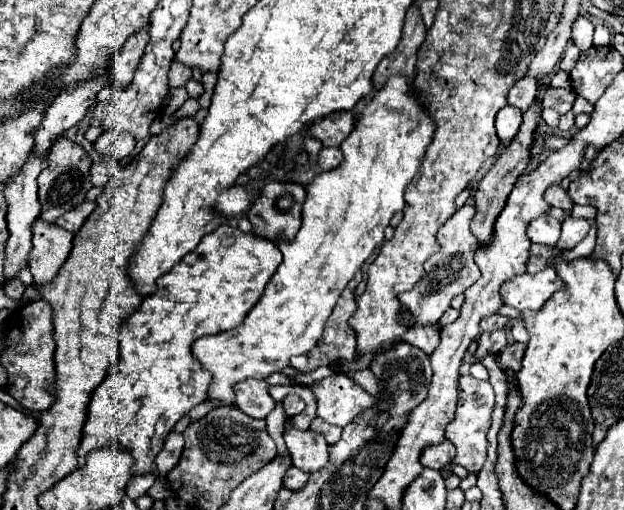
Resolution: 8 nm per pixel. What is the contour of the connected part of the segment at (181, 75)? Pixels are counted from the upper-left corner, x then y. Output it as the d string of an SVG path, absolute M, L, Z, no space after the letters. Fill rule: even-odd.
M178 61L172 63L172 67L170 67L170 75L168 75L168 79L170 79L170 87L172 87L172 89L176 89L176 87L184 87L186 81L188 81L190 77L192 77L192 71L190 71L190 69L182 67L182 63L178 63Z

